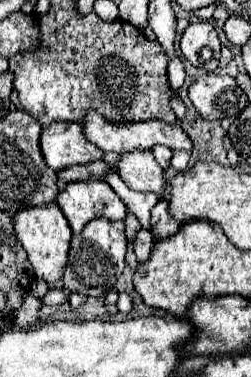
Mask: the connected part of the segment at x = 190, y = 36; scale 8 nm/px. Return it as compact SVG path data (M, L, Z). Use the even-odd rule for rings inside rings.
M208 21L188 25L180 39L180 51L194 67L214 71L220 63L220 39L214 25Z

